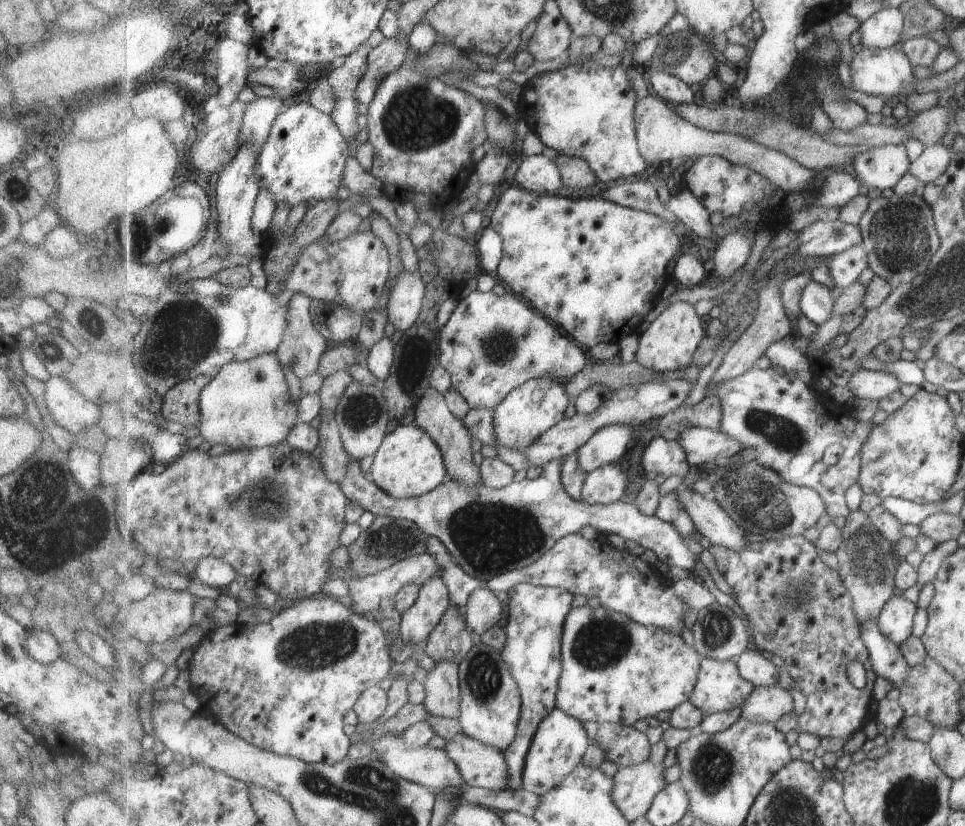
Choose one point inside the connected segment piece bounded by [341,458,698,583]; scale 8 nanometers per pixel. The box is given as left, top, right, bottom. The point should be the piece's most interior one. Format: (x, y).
(489, 532)

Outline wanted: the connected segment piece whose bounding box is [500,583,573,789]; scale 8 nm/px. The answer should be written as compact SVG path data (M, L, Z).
M519 583L509 593L509 622L505 625L502 659L510 667L522 694L522 713L518 722L518 737L504 752L510 768L511 789L522 788L523 769L532 740L539 725L556 708L558 682L561 680L562 636L566 618L573 608L573 593L557 587L542 587Z

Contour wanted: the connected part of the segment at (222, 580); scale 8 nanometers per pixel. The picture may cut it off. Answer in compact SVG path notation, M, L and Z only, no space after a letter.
M205 557L197 564L192 576L195 581L226 591L227 586L237 578L237 571L229 563L215 557Z

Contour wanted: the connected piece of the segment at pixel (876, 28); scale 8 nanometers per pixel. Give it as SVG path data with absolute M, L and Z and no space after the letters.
M887 7L860 26L860 47L890 49L900 45L904 34L905 15L899 7Z

